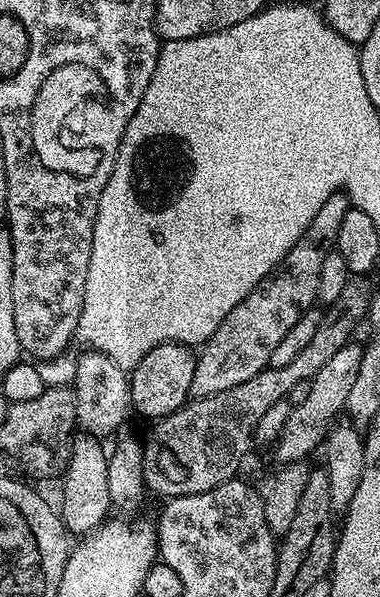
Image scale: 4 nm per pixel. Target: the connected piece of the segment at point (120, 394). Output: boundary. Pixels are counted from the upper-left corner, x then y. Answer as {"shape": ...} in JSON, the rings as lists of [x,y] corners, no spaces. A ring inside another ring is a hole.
{"shape":[[[89,348],[80,358],[75,358],[70,385],[76,395],[76,423],[87,436],[97,439],[111,438],[132,409],[132,396],[128,386],[129,374],[110,355]]]}

